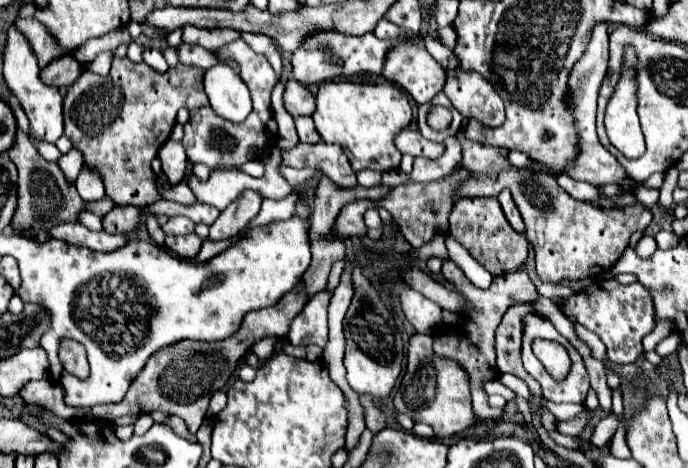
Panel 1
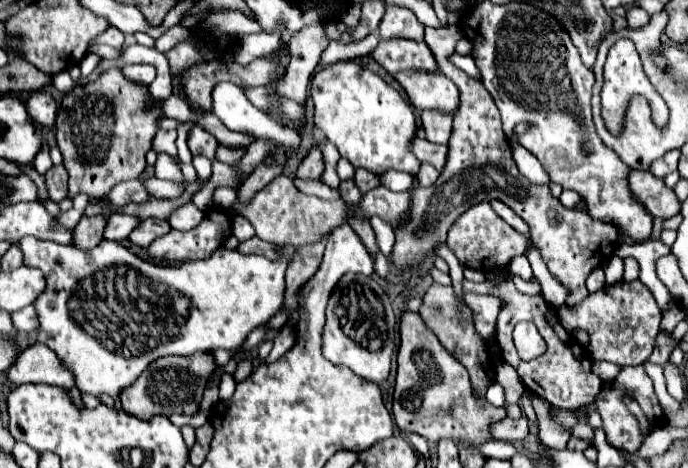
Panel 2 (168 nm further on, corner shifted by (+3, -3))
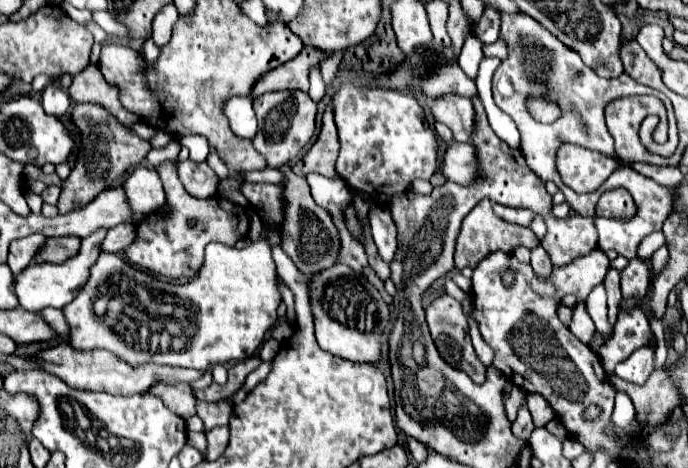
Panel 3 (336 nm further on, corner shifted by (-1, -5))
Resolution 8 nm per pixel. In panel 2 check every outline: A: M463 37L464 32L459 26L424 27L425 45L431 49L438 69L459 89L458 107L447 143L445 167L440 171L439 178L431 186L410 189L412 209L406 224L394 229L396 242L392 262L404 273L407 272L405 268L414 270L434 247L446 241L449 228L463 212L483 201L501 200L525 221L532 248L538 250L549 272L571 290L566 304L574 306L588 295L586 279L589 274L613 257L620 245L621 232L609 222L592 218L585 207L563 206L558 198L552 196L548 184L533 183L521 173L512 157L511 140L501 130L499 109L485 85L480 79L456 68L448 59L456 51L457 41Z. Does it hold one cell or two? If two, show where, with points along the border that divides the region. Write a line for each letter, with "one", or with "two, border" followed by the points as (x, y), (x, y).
A: one

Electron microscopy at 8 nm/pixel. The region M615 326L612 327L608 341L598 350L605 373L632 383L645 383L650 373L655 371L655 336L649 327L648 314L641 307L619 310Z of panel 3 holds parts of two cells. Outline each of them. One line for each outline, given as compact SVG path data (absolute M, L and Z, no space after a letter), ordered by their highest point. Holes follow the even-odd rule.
M641 307L623 308L618 314L608 341L598 350L600 362L609 376L617 364L629 359L638 348L655 344L648 314Z
M648 345L632 354L629 359L617 364L614 370L616 378L632 383L645 383L650 373L655 371L655 345Z

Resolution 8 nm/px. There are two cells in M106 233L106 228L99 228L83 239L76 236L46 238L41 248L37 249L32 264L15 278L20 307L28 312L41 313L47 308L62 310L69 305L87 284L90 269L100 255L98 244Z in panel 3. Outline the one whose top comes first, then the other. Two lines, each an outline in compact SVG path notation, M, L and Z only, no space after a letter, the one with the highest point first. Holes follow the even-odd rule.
M99 228L91 235L81 239L80 251L75 256L70 256L61 264L36 263L32 261L23 272L15 278L15 292L19 305L24 310L33 313L41 313L47 308L62 310L76 298L79 291L87 284L90 277L90 269L99 258L98 244L107 233L106 228Z
M76 236L48 237L41 248L37 249L33 261L61 264L80 251L81 239Z

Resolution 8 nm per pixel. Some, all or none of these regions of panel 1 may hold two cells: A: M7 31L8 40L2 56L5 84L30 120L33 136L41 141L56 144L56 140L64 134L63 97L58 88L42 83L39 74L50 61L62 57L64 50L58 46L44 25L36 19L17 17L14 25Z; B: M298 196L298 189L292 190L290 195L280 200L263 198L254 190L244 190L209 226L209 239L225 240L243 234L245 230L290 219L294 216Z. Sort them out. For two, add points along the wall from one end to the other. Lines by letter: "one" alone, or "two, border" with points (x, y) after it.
A: two, border (13, 25), (28, 43), (29, 49), (36, 57), (40, 70)
B: two, border (263, 198), (258, 212), (247, 223), (245, 229)

